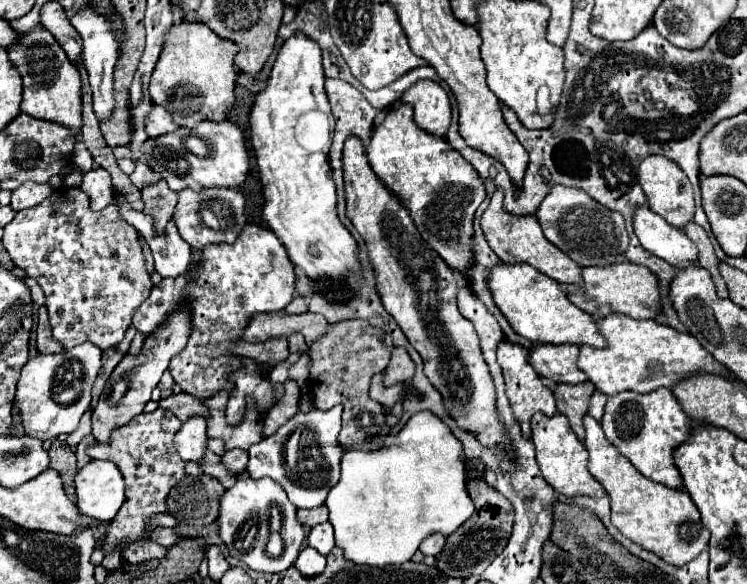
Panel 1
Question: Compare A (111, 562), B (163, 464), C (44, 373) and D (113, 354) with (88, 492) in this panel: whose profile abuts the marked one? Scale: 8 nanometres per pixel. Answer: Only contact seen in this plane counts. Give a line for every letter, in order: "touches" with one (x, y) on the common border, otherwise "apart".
A: apart
B: touches (124, 483)
C: apart
D: apart

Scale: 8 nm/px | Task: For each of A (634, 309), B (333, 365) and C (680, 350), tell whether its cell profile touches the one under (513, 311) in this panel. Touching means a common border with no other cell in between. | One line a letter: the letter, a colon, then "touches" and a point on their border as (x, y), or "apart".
A: touches (575, 304)
B: apart
C: touches (600, 334)

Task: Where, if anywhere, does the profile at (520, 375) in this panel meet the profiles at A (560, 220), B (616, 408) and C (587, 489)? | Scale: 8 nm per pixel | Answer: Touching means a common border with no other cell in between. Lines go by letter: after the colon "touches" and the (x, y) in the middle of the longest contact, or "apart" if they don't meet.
A: apart
B: apart
C: touches (535, 414)

